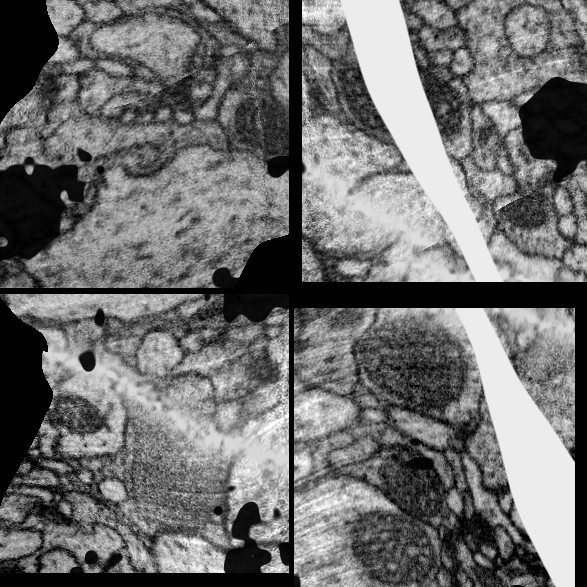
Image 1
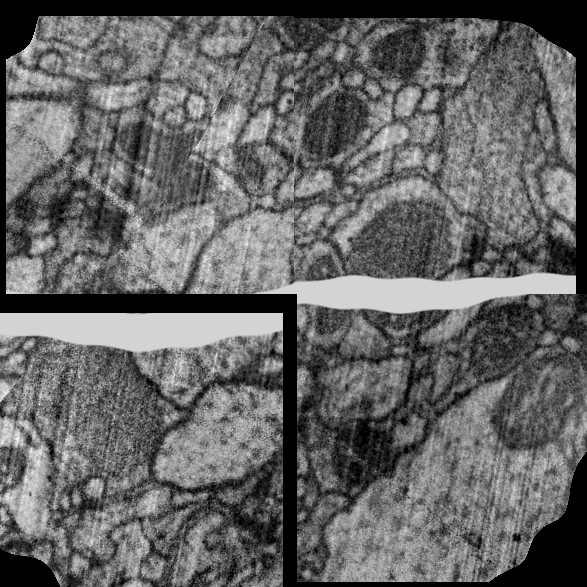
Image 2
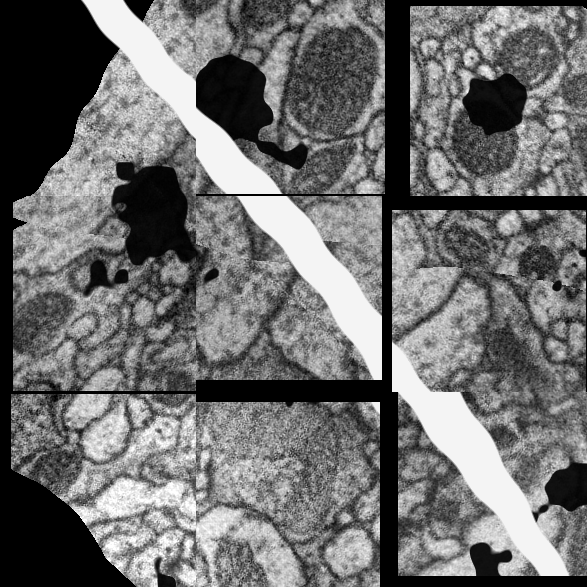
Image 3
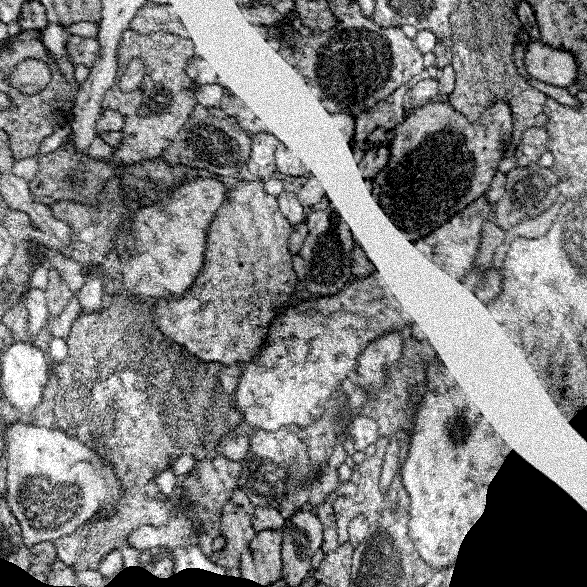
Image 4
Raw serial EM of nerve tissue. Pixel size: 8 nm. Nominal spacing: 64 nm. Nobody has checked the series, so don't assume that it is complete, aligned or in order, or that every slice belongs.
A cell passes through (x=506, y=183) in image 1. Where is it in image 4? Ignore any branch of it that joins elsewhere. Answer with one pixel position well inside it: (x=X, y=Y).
(x=261, y=165)

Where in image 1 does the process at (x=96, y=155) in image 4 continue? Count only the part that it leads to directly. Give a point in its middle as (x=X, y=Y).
(x=441, y=57)

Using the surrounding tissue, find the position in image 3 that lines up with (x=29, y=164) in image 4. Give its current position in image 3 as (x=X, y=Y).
(x=582, y=398)

